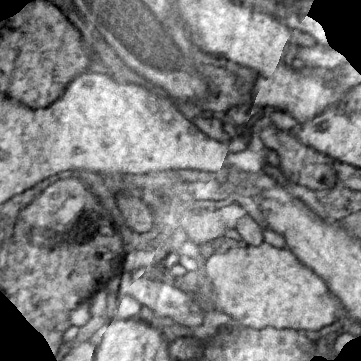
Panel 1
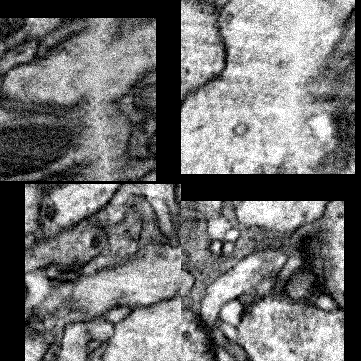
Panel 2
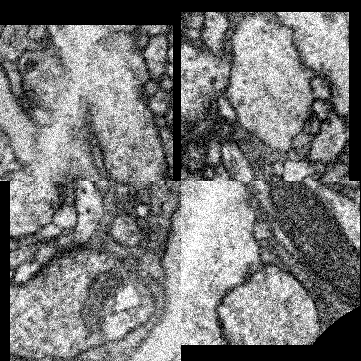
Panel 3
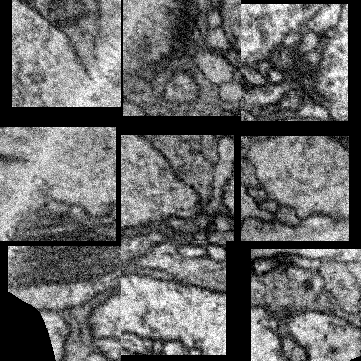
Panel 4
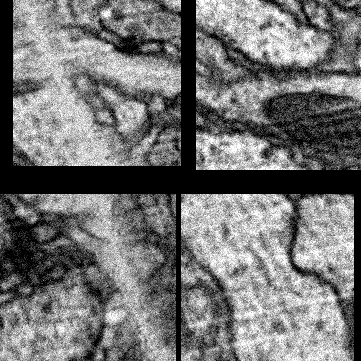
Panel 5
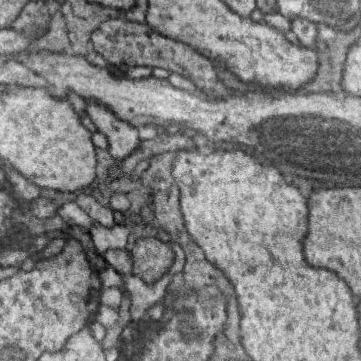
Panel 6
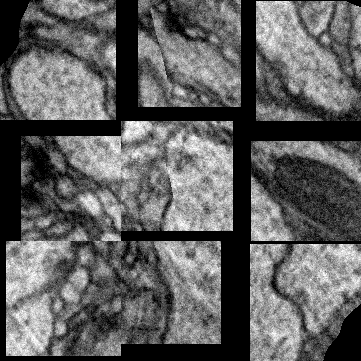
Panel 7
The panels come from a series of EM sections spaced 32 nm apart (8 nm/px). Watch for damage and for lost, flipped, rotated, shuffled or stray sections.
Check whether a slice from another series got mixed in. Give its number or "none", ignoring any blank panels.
none

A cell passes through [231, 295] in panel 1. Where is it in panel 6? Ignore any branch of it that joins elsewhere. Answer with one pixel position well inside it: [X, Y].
[43, 137]

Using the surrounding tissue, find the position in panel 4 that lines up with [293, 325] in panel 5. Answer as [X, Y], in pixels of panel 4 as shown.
[23, 84]

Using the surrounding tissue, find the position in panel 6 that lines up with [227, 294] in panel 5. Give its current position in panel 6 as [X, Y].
[240, 292]

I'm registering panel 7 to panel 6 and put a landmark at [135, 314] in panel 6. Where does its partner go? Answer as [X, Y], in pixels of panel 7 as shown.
[97, 300]

